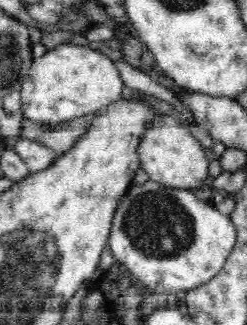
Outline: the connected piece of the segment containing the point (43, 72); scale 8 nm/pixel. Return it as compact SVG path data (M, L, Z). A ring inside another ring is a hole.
M61 44L33 60L22 83L23 115L31 121L55 127L75 116L115 104L122 99L123 87L119 69L103 52L91 50L88 45Z

